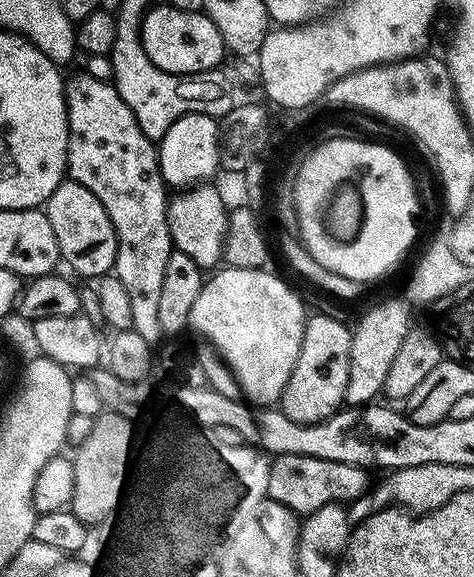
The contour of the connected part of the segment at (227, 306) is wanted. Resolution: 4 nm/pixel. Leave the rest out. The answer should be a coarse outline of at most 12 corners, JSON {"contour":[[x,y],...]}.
{"contour":[[229,266],[188,328],[209,387],[281,401],[308,311],[280,277]]}

